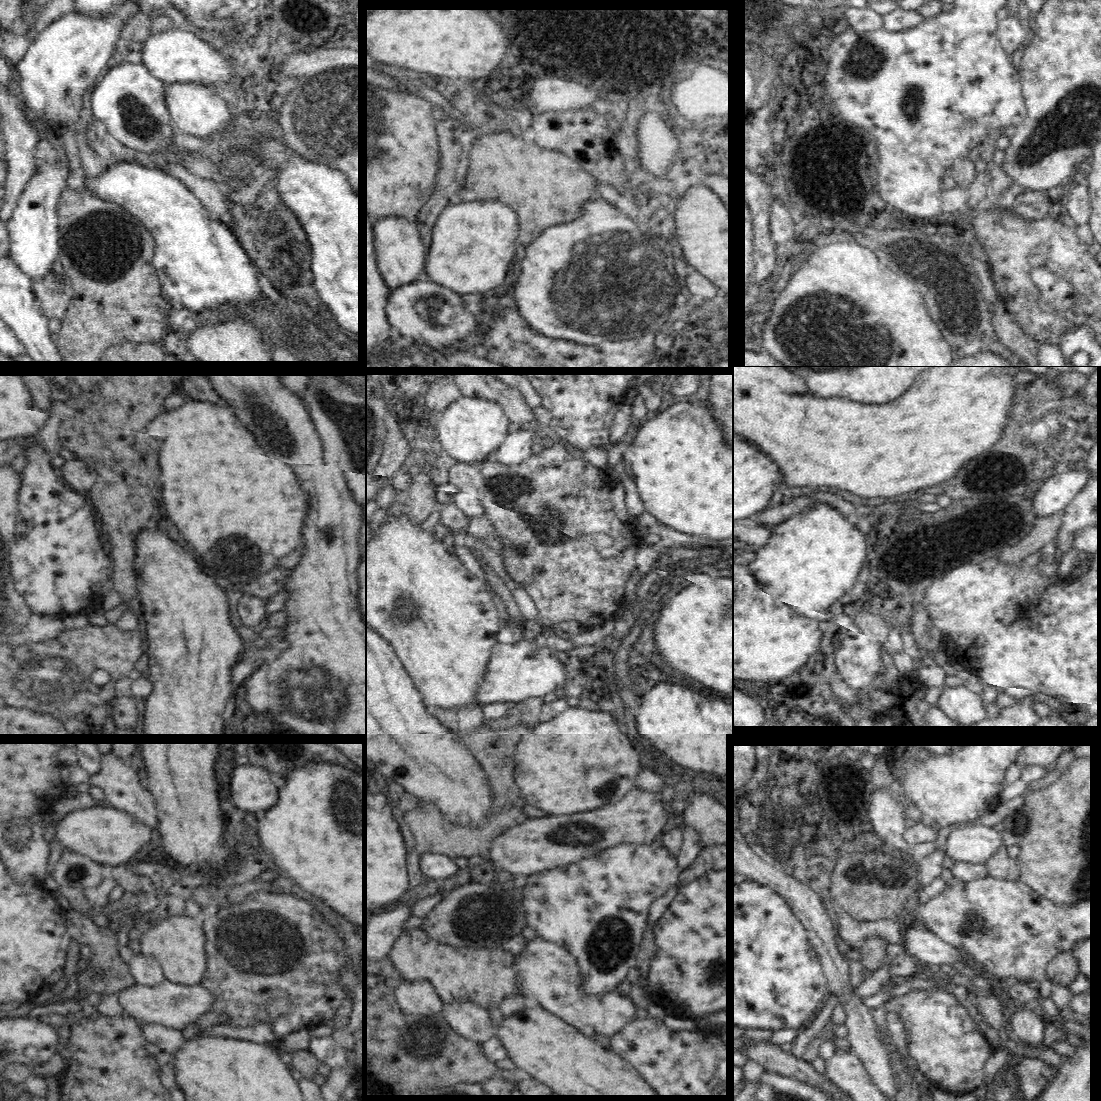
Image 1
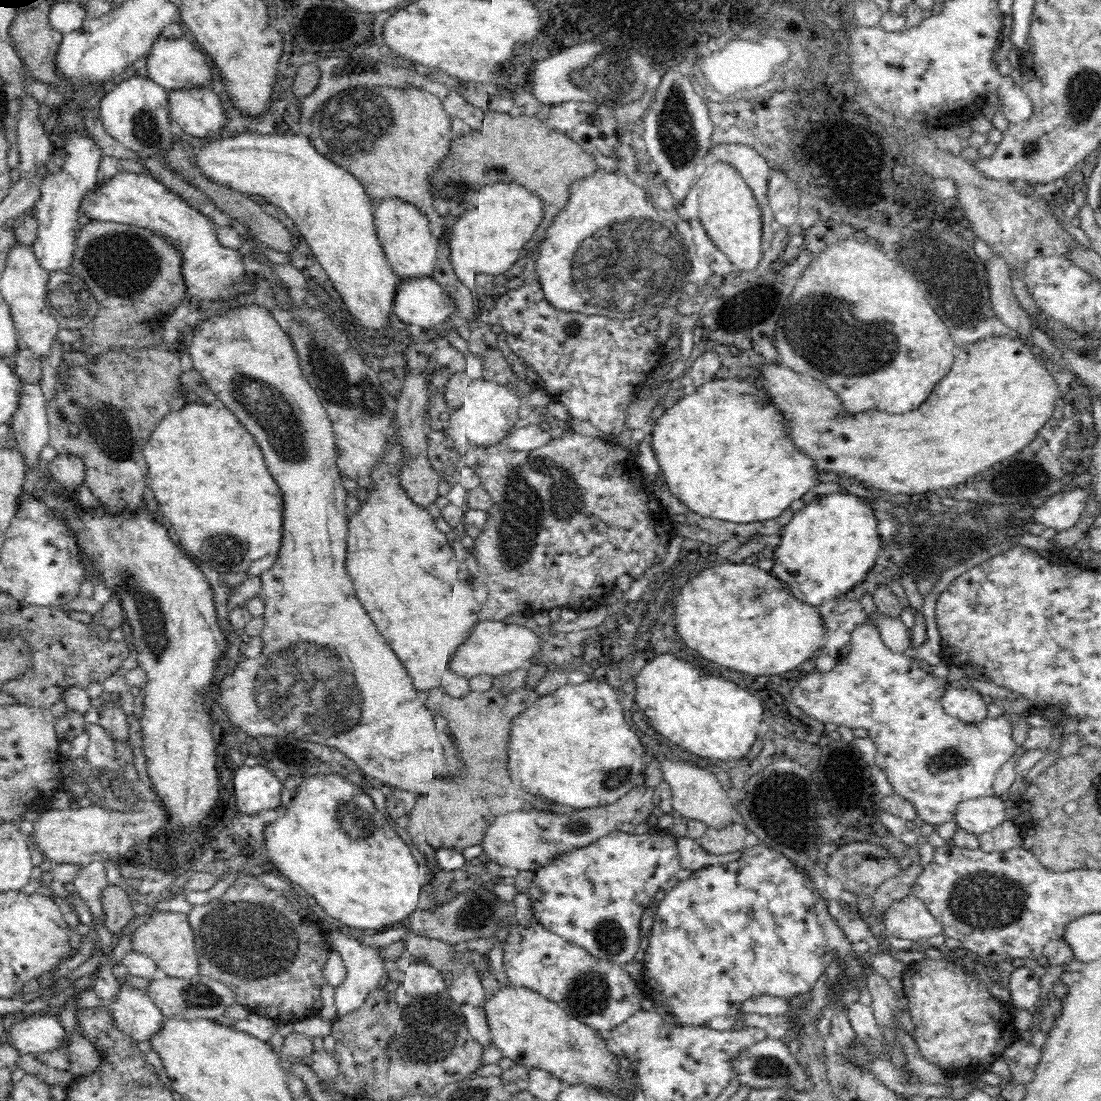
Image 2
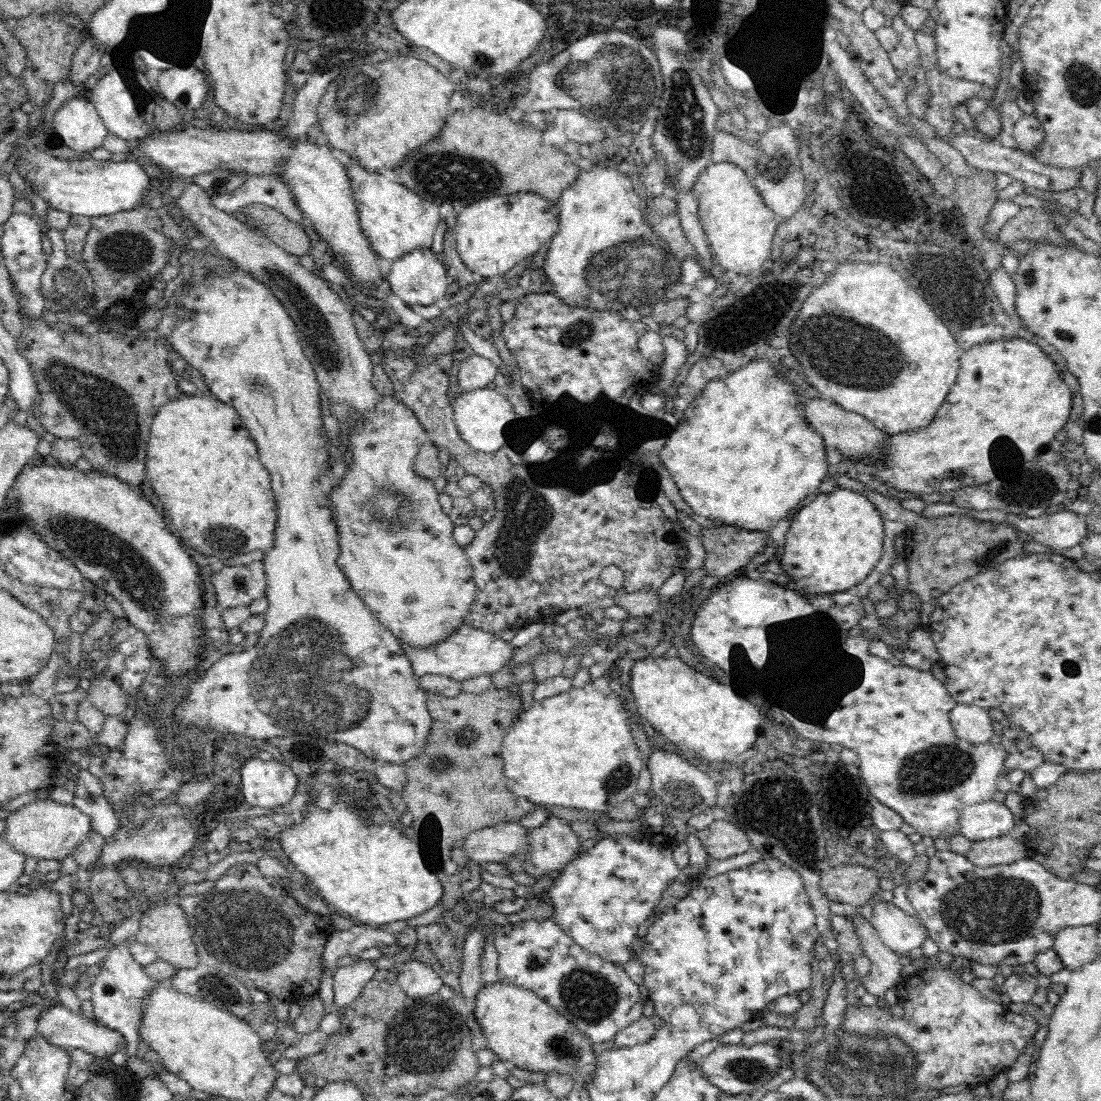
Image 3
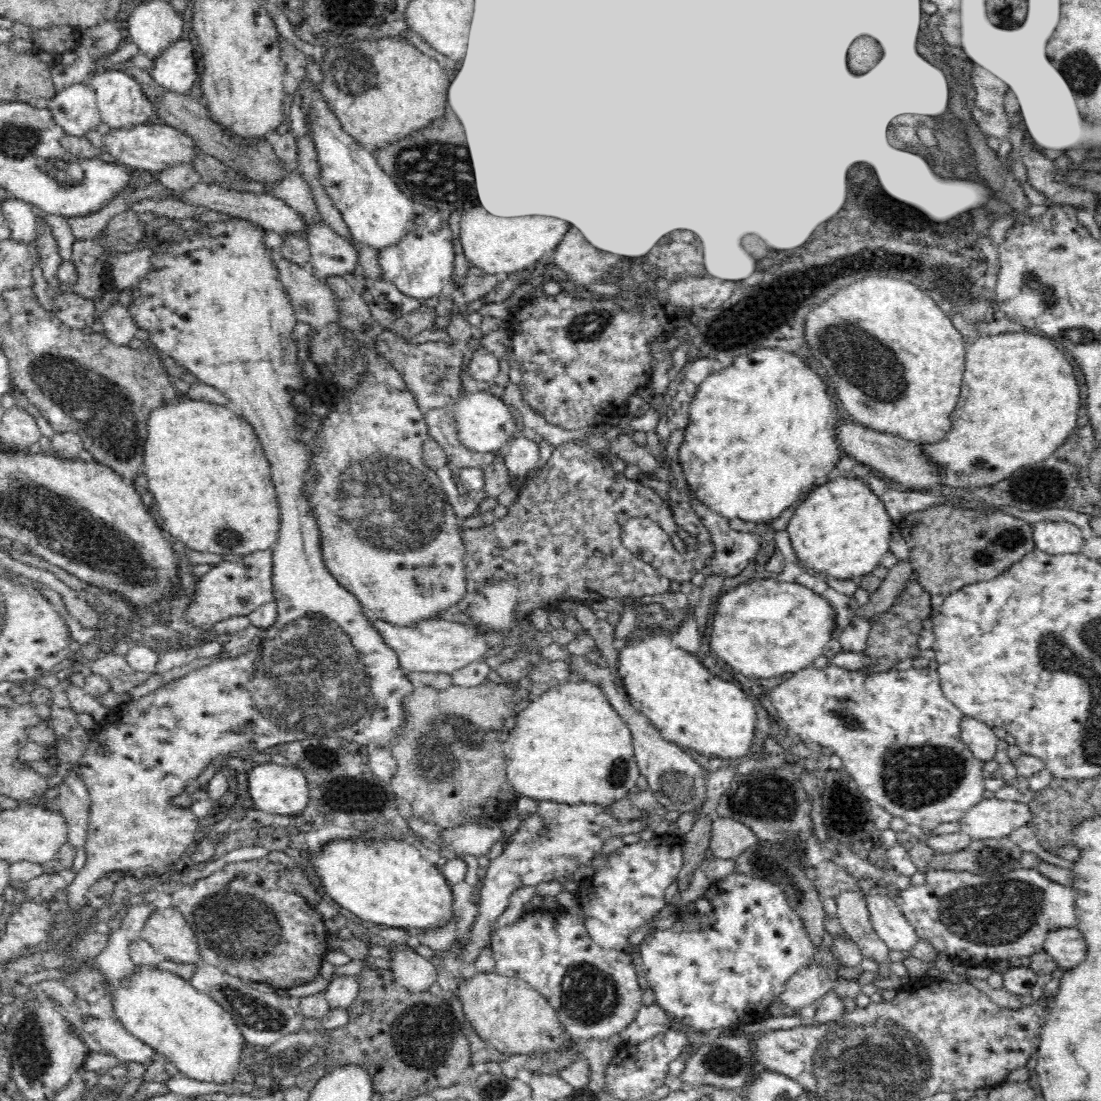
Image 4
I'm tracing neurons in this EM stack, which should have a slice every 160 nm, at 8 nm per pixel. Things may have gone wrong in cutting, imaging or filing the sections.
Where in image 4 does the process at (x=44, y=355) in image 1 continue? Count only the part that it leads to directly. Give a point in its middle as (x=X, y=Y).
(x=21, y=217)

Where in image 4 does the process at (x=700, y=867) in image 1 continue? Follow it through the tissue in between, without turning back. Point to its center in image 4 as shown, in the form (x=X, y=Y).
(x=730, y=838)

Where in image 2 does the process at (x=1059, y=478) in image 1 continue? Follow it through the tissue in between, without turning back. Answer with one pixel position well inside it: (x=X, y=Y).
(x=1060, y=511)

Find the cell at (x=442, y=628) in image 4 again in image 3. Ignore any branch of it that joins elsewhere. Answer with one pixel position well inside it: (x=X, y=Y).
(x=471, y=652)

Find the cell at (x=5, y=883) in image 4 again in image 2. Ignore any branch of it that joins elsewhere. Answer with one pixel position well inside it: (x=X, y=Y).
(x=5, y=857)

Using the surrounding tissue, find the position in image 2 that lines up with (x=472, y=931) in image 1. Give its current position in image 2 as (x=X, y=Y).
(x=472, y=924)

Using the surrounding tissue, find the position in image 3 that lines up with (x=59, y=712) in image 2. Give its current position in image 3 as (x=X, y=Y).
(x=60, y=702)

